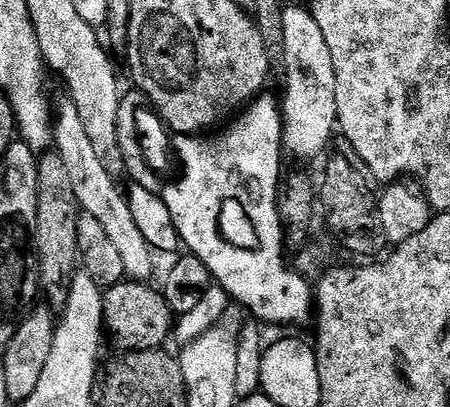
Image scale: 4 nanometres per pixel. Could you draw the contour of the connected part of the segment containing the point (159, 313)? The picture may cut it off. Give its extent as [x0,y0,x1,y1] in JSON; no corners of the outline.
[103,278,173,352]

